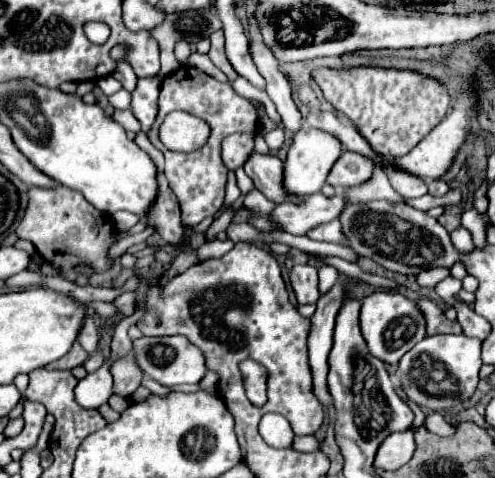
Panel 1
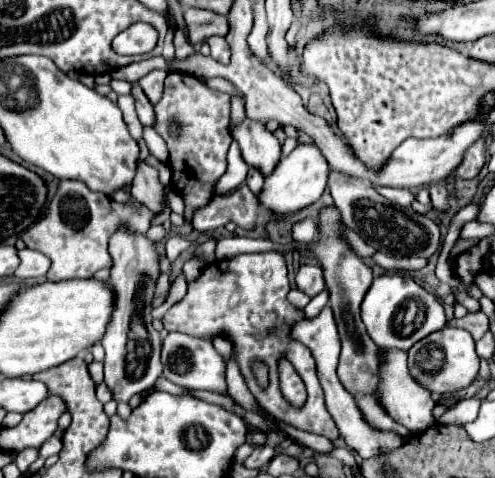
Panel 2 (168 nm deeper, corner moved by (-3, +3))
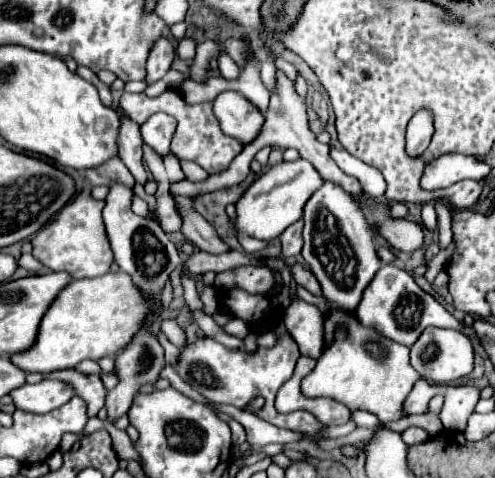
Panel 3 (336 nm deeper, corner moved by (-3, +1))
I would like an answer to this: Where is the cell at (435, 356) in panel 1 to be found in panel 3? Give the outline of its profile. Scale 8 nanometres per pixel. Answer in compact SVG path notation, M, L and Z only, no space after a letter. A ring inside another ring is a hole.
M430 328L424 330L418 342L410 348L410 364L414 370L432 384L448 384L452 380L460 380L474 370L474 350L470 338L460 330L448 328Z

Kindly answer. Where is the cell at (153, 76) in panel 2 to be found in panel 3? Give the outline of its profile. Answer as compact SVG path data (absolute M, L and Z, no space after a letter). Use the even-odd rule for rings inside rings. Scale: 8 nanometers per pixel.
M160 38L154 44L154 50L150 50L150 58L146 64L146 84L154 84L158 80L162 80L162 76L168 72L170 64L174 58L174 48L166 38Z

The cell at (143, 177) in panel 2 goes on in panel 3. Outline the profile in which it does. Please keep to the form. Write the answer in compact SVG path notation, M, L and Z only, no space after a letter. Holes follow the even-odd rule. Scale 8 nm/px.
M122 120L118 154L120 154L120 160L126 164L126 168L132 172L134 180L144 186L148 182L148 174L142 164L142 138L140 138L140 126L136 122Z

